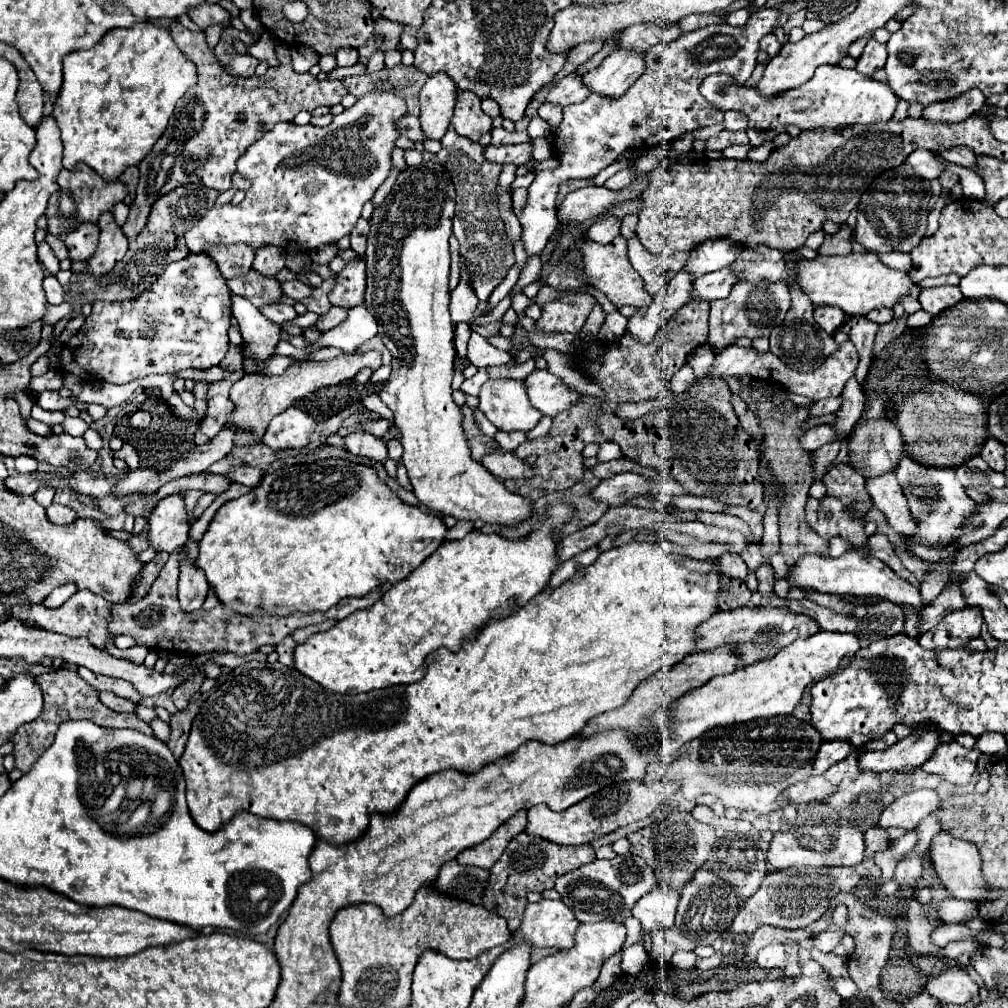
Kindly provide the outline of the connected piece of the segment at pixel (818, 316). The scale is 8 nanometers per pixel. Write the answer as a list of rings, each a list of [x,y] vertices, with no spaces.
[[[832,305],[814,307],[814,321],[816,321],[824,331],[828,331],[830,335],[842,327],[844,319],[846,319],[846,315],[844,315],[844,311],[840,311],[838,307],[832,307]]]

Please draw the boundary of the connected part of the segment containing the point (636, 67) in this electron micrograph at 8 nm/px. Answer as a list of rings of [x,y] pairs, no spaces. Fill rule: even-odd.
[[[620,47],[610,53],[596,69],[588,71],[584,83],[602,95],[622,95],[646,69],[646,53]]]

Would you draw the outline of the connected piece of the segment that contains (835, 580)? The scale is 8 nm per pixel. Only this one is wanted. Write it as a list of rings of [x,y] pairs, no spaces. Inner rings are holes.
[[[846,551],[840,557],[828,557],[828,555],[804,555],[796,561],[796,565],[788,571],[786,581],[792,583],[794,587],[802,587],[802,589],[814,589],[820,593],[838,593],[838,595],[856,595],[856,597],[882,597],[888,599],[892,603],[896,603],[898,607],[902,607],[902,611],[906,613],[906,635],[912,637],[914,641],[920,639],[920,623],[922,623],[922,611],[924,611],[924,601],[920,595],[920,589],[916,585],[912,585],[910,581],[902,579],[900,575],[896,575],[886,563],[882,563],[880,559],[866,555],[864,551]]]

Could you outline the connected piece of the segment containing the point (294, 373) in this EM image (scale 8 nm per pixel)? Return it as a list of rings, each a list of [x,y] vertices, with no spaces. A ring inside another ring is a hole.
[[[352,351],[352,353],[344,353],[336,359],[330,361],[302,361],[296,365],[290,365],[280,377],[258,377],[256,373],[246,373],[242,379],[238,379],[232,389],[230,389],[230,399],[236,403],[236,411],[234,417],[228,421],[228,425],[232,427],[242,427],[242,429],[254,429],[254,437],[250,435],[240,435],[240,439],[236,439],[234,445],[254,445],[262,441],[264,429],[268,427],[270,419],[278,413],[282,413],[284,409],[290,407],[290,403],[294,403],[300,397],[306,397],[308,393],[320,389],[320,387],[328,387],[328,385],[336,385],[340,381],[352,379],[362,367],[368,367],[372,371],[376,371],[382,365],[382,353],[380,351]]]

